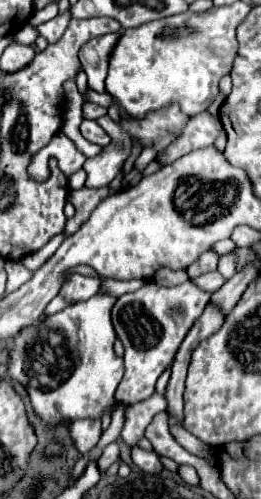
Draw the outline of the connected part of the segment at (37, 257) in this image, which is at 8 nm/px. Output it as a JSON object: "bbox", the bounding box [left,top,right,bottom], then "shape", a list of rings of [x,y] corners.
{"bbox":[21,233,66,270],"shape":[[[63,233],[54,236],[53,240],[51,240],[47,246],[43,246],[41,250],[37,250],[37,252],[33,252],[33,254],[29,254],[29,256],[21,258],[21,264],[23,264],[23,266],[27,266],[29,270],[37,270],[37,268],[41,268],[41,266],[43,266],[43,262],[45,262],[51,254],[56,252],[65,238],[66,236]]]}

